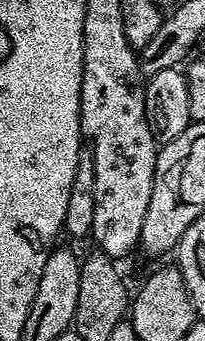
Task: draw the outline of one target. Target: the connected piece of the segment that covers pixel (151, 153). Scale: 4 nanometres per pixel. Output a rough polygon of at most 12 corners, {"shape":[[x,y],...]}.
{"shape":[[145,103],[89,109],[92,240],[142,238],[159,145]]}

